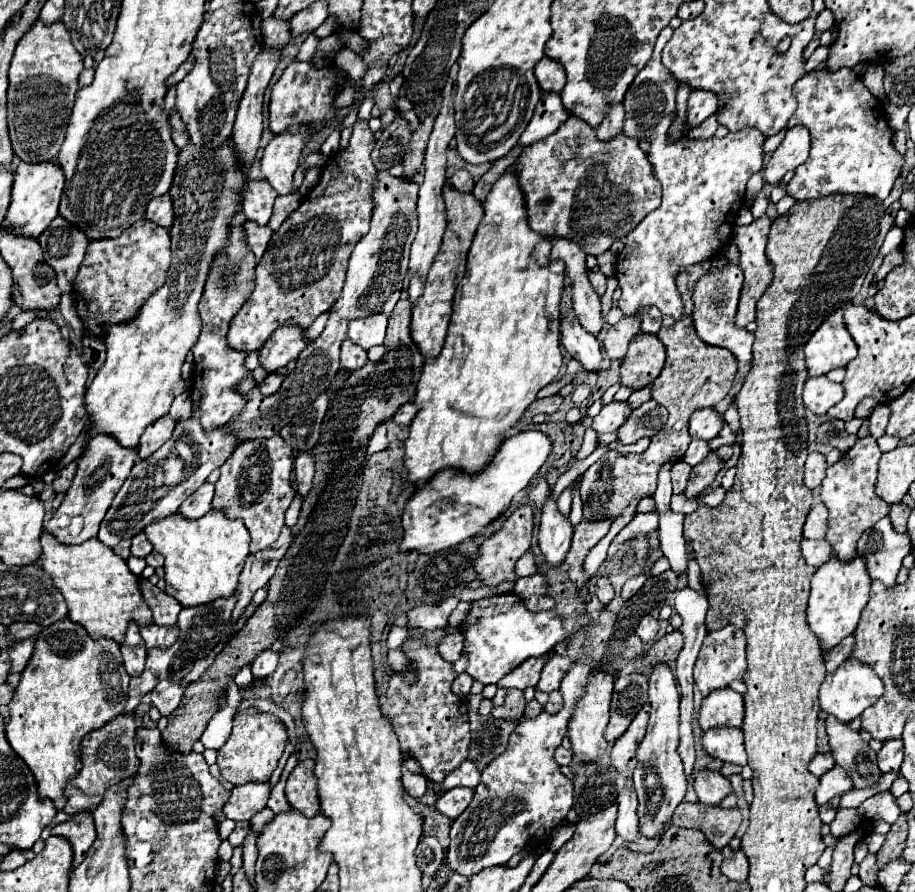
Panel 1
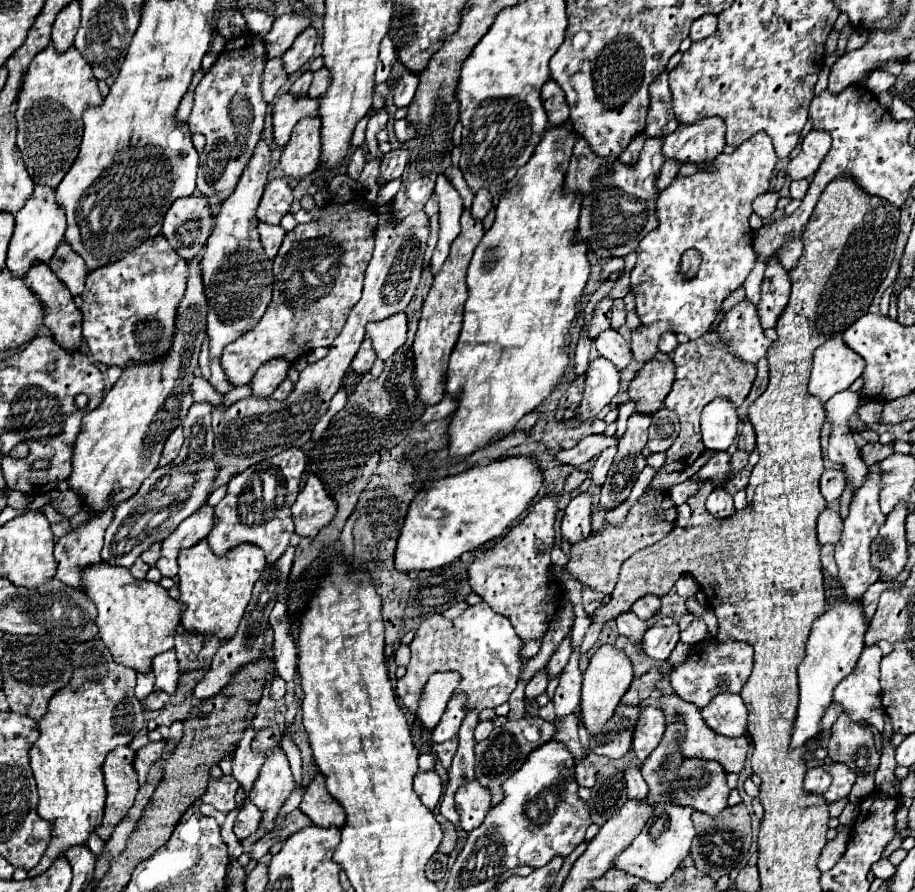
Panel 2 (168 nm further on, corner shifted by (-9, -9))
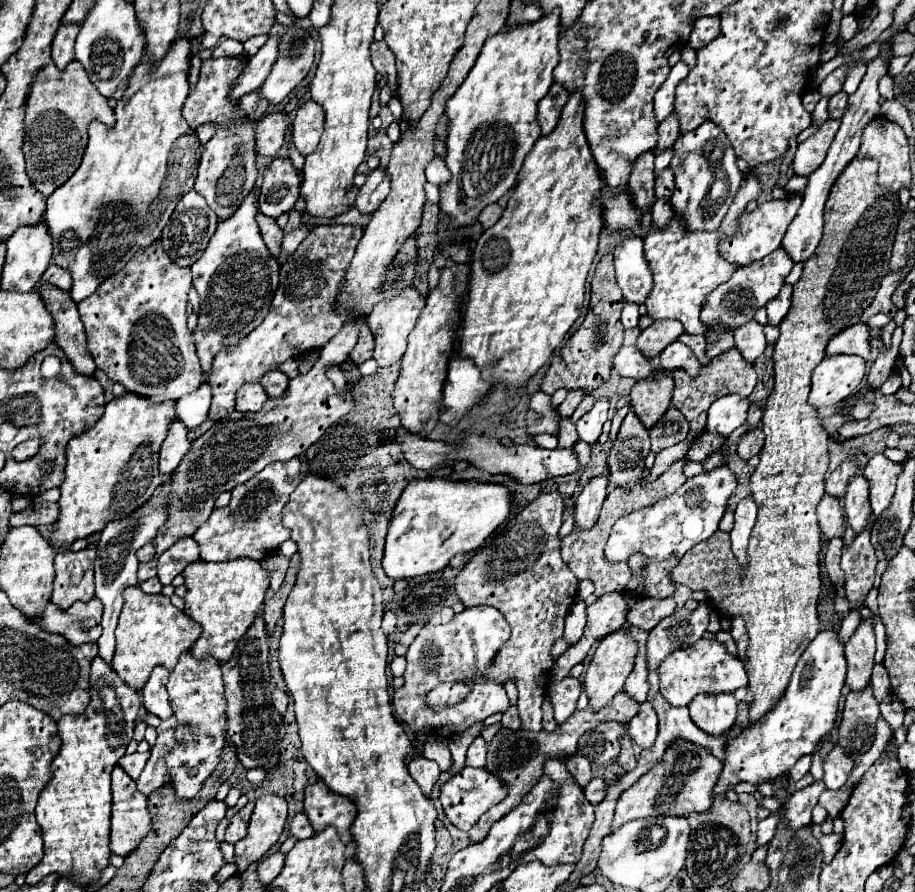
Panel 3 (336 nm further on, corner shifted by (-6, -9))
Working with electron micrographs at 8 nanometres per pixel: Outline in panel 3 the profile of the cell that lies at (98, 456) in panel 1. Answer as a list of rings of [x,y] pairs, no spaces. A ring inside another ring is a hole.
[[[95,546],[81,552],[61,552],[55,556],[55,582],[51,602],[67,610],[73,602],[89,602],[95,598],[93,562]]]

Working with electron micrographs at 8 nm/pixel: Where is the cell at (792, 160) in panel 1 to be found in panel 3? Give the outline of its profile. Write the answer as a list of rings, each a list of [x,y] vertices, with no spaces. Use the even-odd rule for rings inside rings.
[[[827,120],[813,136],[809,136],[805,142],[797,146],[795,160],[793,160],[795,174],[809,176],[813,170],[817,170],[823,164],[827,150],[839,130],[839,124],[841,124],[839,120]]]

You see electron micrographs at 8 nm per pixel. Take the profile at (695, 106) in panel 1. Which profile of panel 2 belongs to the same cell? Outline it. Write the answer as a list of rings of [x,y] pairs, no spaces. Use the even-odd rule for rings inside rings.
[[[710,116],[696,124],[680,124],[670,140],[664,138],[662,152],[666,158],[680,162],[702,162],[704,168],[708,168],[726,144],[724,132],[726,128],[720,116]]]

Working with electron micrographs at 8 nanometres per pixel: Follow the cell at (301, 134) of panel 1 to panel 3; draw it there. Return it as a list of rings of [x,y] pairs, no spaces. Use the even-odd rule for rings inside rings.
[[[307,100],[297,108],[291,138],[303,156],[309,156],[317,148],[319,138],[323,134],[323,126],[325,110],[321,104],[317,104],[315,100]]]

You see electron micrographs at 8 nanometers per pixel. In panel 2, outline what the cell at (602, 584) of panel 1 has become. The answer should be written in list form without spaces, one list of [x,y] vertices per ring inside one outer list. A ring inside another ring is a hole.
[[[628,612],[628,614],[620,614],[616,618],[616,626],[618,626],[618,632],[628,636],[634,644],[642,644],[642,634],[646,632],[644,620],[640,620],[632,612]]]

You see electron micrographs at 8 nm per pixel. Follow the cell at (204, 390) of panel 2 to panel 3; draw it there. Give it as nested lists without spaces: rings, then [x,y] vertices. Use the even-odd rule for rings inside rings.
[[[159,240],[157,244],[151,244],[149,248],[137,252],[121,272],[105,280],[105,284],[101,284],[101,288],[97,288],[93,296],[85,298],[79,304],[81,322],[87,332],[87,348],[95,358],[97,368],[101,368],[109,376],[109,380],[123,384],[127,392],[149,398],[155,404],[179,400],[181,396],[195,392],[205,378],[195,352],[191,332],[187,328],[185,306],[189,288],[191,288],[191,270],[177,266],[167,256]]]

